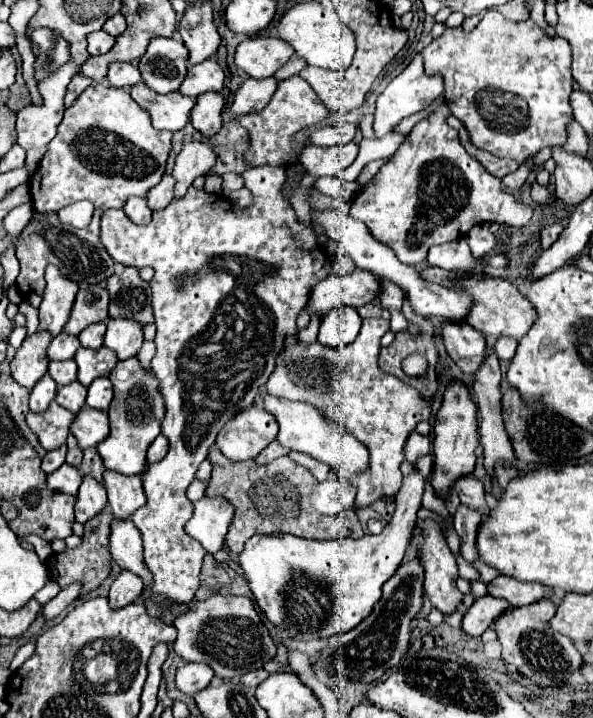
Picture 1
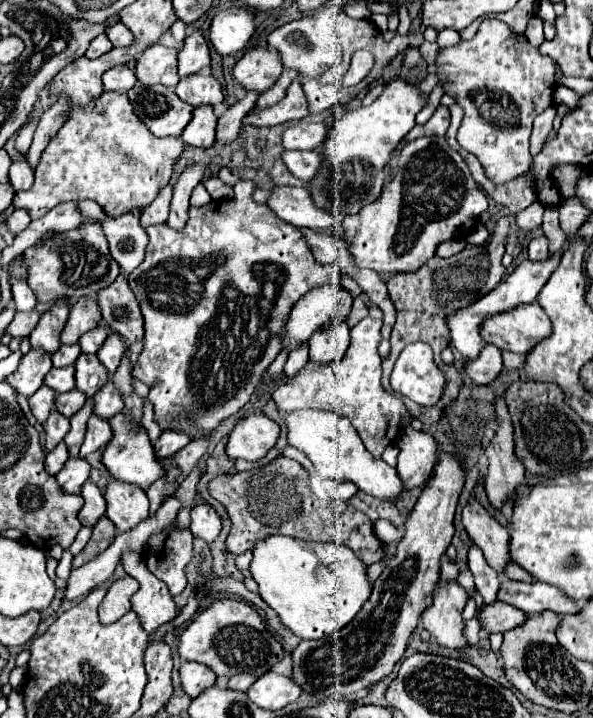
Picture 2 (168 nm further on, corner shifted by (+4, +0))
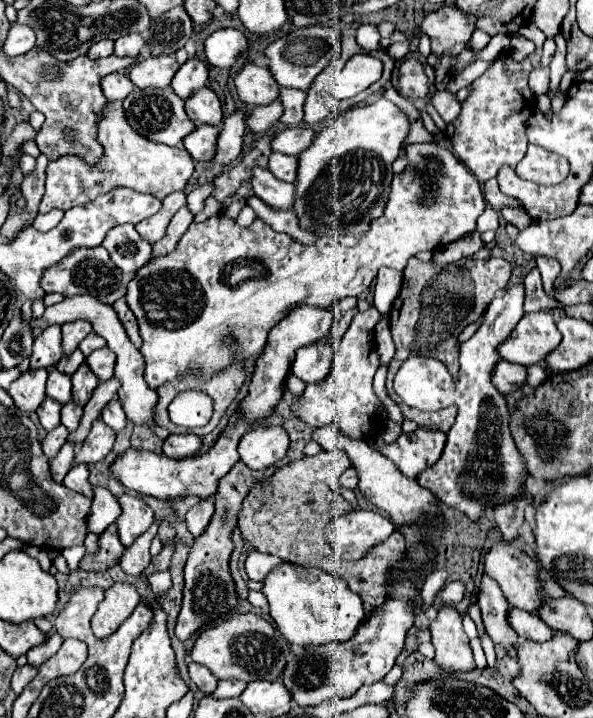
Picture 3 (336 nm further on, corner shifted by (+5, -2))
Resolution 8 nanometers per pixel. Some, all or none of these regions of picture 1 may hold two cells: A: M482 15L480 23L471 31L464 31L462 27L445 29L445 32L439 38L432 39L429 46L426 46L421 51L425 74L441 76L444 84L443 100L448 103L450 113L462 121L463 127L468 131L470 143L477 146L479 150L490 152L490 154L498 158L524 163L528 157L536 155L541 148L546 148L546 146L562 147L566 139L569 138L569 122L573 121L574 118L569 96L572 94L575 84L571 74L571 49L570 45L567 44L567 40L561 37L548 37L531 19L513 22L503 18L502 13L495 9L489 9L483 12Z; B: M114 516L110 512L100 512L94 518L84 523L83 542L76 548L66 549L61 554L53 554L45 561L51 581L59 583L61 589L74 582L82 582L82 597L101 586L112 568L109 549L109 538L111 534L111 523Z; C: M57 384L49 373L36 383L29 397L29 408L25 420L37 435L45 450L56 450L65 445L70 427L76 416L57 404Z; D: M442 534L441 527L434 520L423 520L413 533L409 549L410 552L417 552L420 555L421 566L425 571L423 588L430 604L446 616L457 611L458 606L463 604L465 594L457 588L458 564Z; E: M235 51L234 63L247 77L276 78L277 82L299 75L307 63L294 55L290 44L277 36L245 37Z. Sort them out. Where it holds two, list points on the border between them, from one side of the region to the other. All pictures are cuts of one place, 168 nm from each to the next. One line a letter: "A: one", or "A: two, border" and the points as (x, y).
A: one
B: one
C: two, border (54, 401), (52, 400), (44, 411), (30, 411)
D: one
E: two, border (293, 54), (283, 65), (273, 76)

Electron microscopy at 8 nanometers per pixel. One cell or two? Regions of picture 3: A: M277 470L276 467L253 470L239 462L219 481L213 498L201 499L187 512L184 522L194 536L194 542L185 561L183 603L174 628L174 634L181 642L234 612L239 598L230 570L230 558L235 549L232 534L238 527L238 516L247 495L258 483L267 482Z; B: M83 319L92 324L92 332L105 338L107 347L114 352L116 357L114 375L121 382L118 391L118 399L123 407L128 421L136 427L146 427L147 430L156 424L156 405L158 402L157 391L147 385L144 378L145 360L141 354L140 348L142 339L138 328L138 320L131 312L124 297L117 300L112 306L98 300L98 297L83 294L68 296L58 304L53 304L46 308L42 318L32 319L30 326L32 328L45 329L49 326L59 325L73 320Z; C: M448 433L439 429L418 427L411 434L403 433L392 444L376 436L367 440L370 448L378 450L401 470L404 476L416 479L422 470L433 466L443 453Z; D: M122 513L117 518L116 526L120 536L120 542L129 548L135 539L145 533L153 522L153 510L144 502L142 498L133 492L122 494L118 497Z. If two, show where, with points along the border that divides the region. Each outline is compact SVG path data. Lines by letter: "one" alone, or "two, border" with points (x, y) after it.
A: two, border (213, 498), (213, 513), (200, 534), (194, 537)
B: two, border (112, 306), (124, 327), (126, 335), (139, 349)
C: one
D: one

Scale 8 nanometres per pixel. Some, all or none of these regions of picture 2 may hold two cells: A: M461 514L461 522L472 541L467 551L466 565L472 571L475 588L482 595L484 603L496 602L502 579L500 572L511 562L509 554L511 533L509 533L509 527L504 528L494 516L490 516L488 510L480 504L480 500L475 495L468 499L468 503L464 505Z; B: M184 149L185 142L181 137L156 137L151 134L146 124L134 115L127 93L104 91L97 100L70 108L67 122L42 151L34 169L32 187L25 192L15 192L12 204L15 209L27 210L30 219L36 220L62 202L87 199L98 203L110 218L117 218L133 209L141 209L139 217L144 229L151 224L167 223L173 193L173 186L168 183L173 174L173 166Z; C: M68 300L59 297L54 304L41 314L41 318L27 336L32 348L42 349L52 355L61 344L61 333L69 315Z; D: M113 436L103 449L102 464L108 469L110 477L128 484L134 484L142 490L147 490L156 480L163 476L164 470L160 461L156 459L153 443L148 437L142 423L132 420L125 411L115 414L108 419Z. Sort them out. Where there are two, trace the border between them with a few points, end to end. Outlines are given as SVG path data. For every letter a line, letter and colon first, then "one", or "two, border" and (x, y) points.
A: two, border (472, 542), (481, 550), (483, 558), (499, 572)
B: two, border (168, 184), (155, 195), (148, 205), (141, 209)
C: one
D: one

